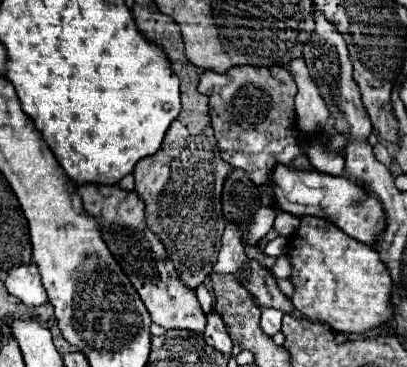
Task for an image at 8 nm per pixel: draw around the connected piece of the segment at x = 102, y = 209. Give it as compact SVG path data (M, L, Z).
M82 185L78 187L78 193L84 201L86 213L100 223L108 249L118 259L140 299L144 301L152 323L164 329L188 329L204 335L206 315L200 309L196 293L176 277L164 245L154 233L146 229L142 199L134 191L122 191L118 185Z

